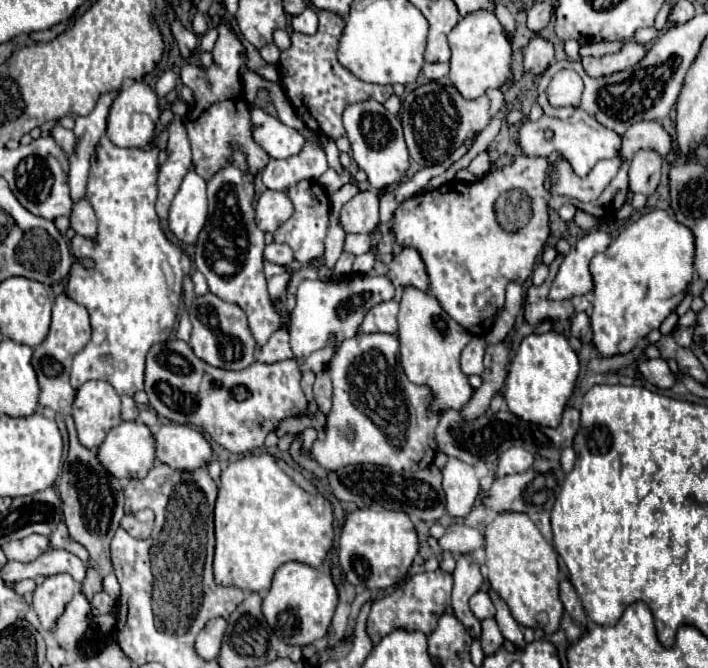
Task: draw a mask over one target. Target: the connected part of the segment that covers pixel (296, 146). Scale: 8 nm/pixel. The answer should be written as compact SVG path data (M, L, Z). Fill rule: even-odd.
M250 106L250 124L254 140L272 158L288 158L304 148L304 136L298 130L282 124L260 106Z

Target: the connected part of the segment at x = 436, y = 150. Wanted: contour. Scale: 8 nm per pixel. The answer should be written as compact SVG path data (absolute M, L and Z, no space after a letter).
M428 82L404 94L400 120L404 126L410 158L422 168L442 164L464 140L472 138L474 134L480 134L490 122L490 118L502 106L504 106L504 96L500 90L488 90L484 96L476 100L464 100L450 82Z

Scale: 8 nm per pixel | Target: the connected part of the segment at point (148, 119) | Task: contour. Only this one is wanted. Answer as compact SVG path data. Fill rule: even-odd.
M132 82L132 86L126 86L118 92L118 96L112 102L110 114L108 114L108 128L106 136L112 144L122 148L140 148L146 146L154 138L154 128L160 116L158 108L158 96L150 90L144 82Z

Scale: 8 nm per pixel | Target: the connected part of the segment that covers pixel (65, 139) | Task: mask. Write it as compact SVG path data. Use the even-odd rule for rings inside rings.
M56 124L50 134L52 134L52 138L62 146L62 150L64 150L66 154L72 152L72 148L74 148L74 134L72 134L72 130L66 130L66 128L62 128L60 124Z

